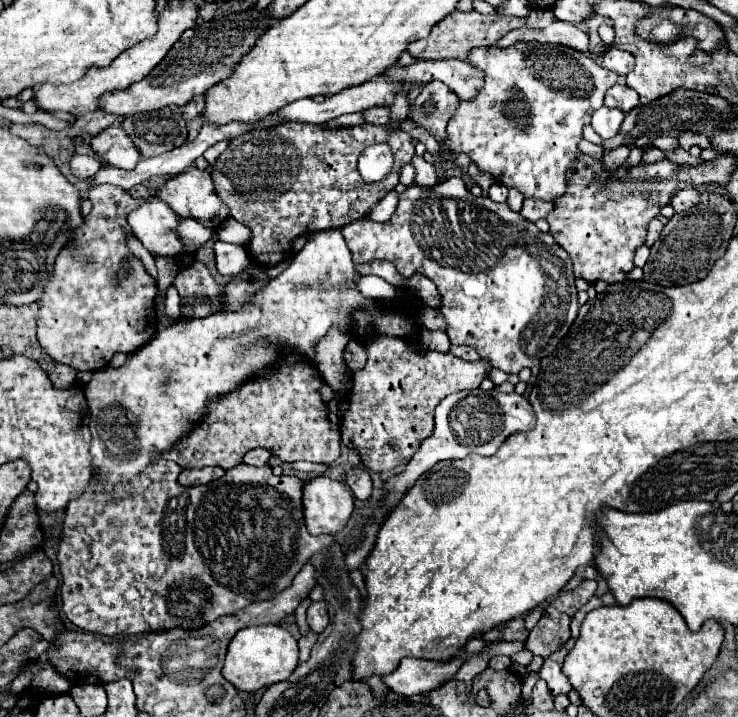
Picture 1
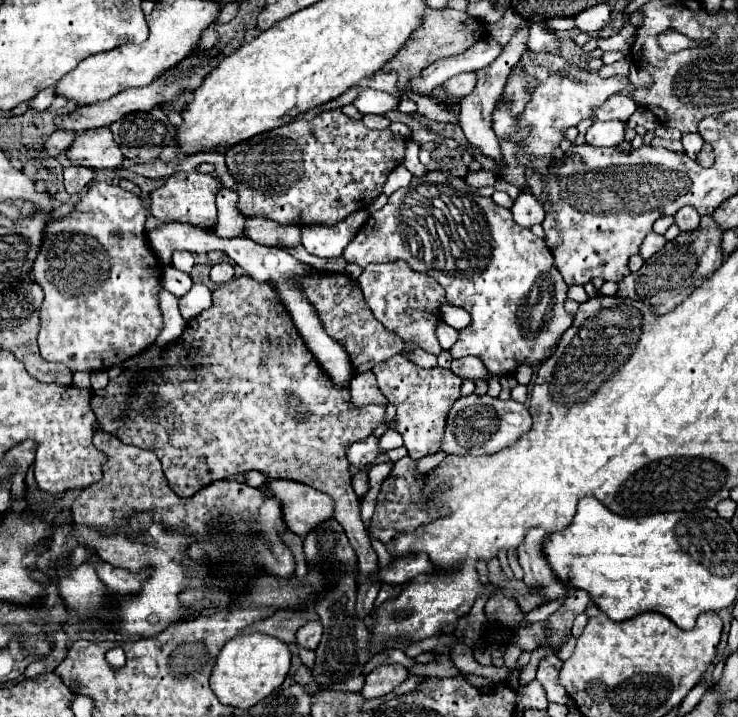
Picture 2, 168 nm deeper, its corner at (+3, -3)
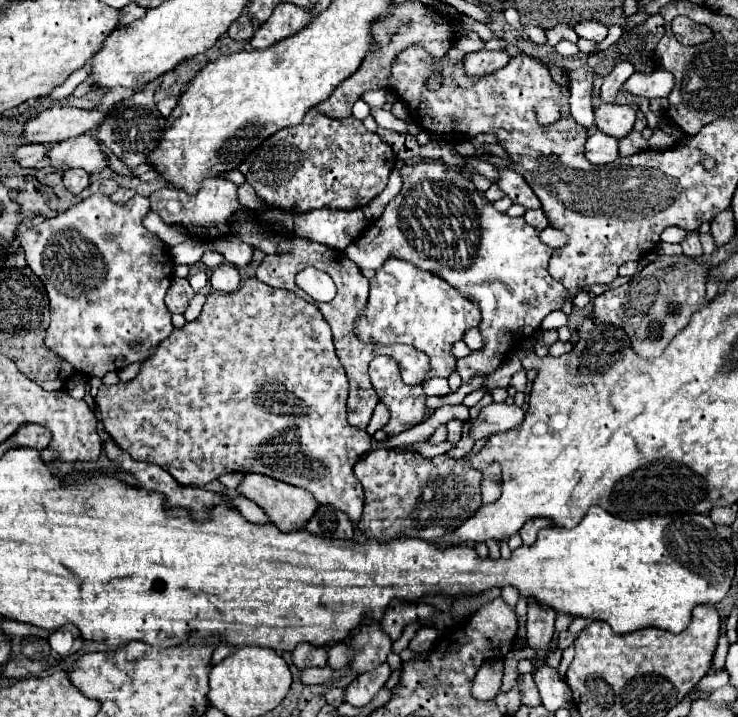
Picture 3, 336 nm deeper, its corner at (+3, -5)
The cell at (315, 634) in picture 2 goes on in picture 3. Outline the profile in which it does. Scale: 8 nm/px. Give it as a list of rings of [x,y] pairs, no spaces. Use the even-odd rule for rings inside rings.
[[[299,644],[293,652],[293,664],[299,668],[299,670],[305,670],[305,668],[323,668],[327,666],[327,650],[325,648],[315,648],[311,644]]]

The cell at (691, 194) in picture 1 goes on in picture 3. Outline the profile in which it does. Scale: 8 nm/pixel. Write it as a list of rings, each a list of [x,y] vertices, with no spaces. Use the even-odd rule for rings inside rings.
[[[697,232],[687,234],[687,238],[681,242],[681,246],[683,246],[683,254],[689,256],[689,258],[699,258],[703,254],[703,248],[701,248]]]

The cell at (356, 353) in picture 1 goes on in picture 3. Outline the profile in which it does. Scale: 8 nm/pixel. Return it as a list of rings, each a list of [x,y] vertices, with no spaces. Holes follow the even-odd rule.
[[[379,402],[377,406],[375,406],[375,412],[373,412],[373,416],[371,416],[371,422],[369,422],[369,426],[367,426],[367,432],[369,432],[369,436],[373,436],[377,430],[381,430],[387,422],[389,422],[389,408],[385,408],[385,404],[383,402]]]

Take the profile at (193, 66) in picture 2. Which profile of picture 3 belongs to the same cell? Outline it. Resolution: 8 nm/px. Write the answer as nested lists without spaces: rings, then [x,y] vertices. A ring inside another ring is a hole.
[[[53,106],[27,120],[21,136],[25,144],[55,144],[79,134],[87,134],[89,130],[97,128],[103,118],[105,114],[97,110]]]

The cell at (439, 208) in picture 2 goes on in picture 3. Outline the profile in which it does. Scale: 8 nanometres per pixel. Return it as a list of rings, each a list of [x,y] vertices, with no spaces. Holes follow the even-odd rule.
[[[415,162],[405,164],[399,170],[403,178],[401,192],[385,206],[385,212],[379,220],[371,222],[367,230],[345,248],[349,260],[353,260],[359,268],[381,268],[381,264],[389,256],[397,256],[407,260],[427,272],[433,272],[447,280],[453,288],[467,294],[481,306],[483,318],[479,324],[479,332],[485,340],[485,348],[471,352],[467,358],[457,360],[457,372],[465,384],[475,376],[487,376],[495,372],[505,358],[519,344],[519,338],[529,330],[537,330],[541,320],[563,306],[567,298],[567,290],[549,276],[547,264],[553,254],[553,248],[541,242],[539,232],[529,226],[523,218],[511,218],[505,212],[497,212],[493,204],[479,192],[471,180],[467,180],[459,170],[445,166],[443,162]]]

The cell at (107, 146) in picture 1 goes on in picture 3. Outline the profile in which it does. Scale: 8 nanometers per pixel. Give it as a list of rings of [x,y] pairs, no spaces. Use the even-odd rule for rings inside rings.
[[[81,134],[61,144],[53,144],[47,152],[47,160],[49,166],[53,166],[55,170],[83,168],[91,174],[107,168],[107,158],[101,152],[101,144],[97,144],[97,140],[93,140],[91,134]]]

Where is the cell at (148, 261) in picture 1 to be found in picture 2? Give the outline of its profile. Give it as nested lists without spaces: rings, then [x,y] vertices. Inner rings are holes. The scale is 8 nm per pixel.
[[[163,288],[159,292],[159,306],[161,306],[161,314],[163,314],[163,330],[157,336],[157,344],[169,346],[177,338],[181,338],[181,334],[185,332],[187,324],[185,324],[185,320],[179,314],[177,298],[173,294],[169,294],[167,290],[163,290]]]

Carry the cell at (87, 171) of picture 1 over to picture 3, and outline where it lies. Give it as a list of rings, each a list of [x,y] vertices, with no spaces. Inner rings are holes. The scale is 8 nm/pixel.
[[[65,170],[63,172],[63,184],[69,192],[73,194],[81,194],[87,186],[89,186],[89,174],[85,170]]]

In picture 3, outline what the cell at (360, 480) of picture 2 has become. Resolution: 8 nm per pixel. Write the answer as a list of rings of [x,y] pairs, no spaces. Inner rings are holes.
[[[377,446],[355,466],[355,476],[365,490],[365,508],[357,522],[365,538],[387,542],[409,536],[435,542],[481,508],[483,474],[463,458],[423,458],[415,450]]]

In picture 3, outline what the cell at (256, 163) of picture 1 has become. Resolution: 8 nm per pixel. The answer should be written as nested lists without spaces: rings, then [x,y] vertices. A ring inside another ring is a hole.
[[[311,108],[299,126],[283,128],[269,136],[239,168],[245,180],[257,190],[261,200],[269,206],[289,210],[293,214],[303,214],[317,208],[351,210],[369,204],[387,186],[389,174],[395,166],[395,156],[389,144],[385,144],[375,132],[369,132],[361,120],[349,116],[345,120],[335,120],[319,114]]]

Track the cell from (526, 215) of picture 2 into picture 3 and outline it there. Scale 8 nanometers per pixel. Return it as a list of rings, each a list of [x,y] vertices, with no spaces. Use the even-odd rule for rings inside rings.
[[[527,210],[523,218],[525,218],[527,224],[531,224],[537,230],[545,230],[549,226],[549,220],[547,220],[547,216],[545,216],[543,210]]]

